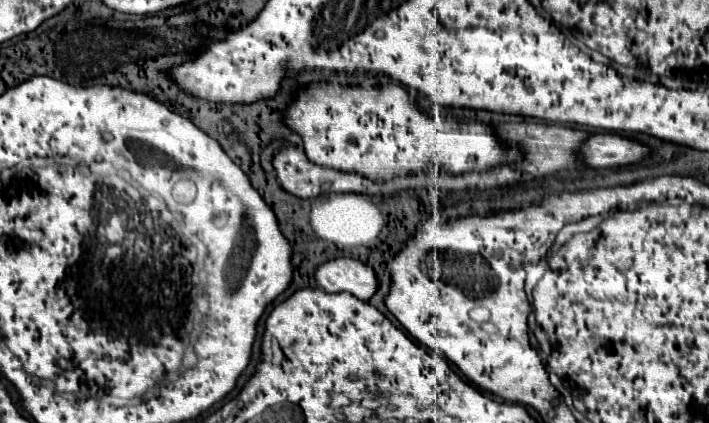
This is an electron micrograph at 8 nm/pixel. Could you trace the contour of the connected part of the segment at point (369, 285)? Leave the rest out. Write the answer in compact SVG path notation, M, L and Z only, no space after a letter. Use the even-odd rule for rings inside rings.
M334 258L320 264L314 272L316 284L328 294L348 292L358 300L370 300L376 292L378 282L370 266L352 258Z

